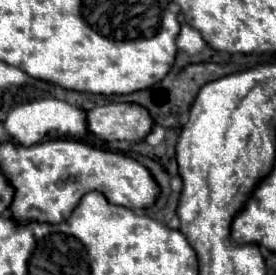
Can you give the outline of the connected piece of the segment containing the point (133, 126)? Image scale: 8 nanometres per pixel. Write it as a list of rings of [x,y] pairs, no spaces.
[[[107,104],[87,112],[89,132],[103,140],[141,142],[153,128],[151,114],[139,104]]]

